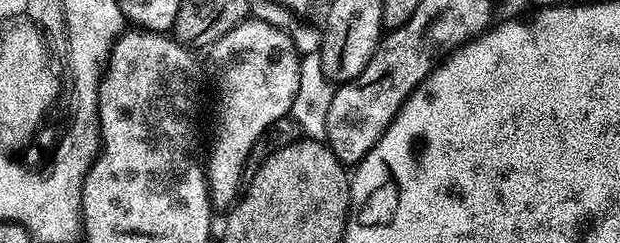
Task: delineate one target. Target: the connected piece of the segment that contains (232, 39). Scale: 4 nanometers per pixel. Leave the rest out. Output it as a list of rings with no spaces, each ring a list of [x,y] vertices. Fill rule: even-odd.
[[[248,18],[209,47],[216,80],[216,106],[206,177],[213,209],[225,211],[239,197],[242,172],[250,150],[276,119],[292,109],[300,83],[301,55],[289,33],[270,23]]]

